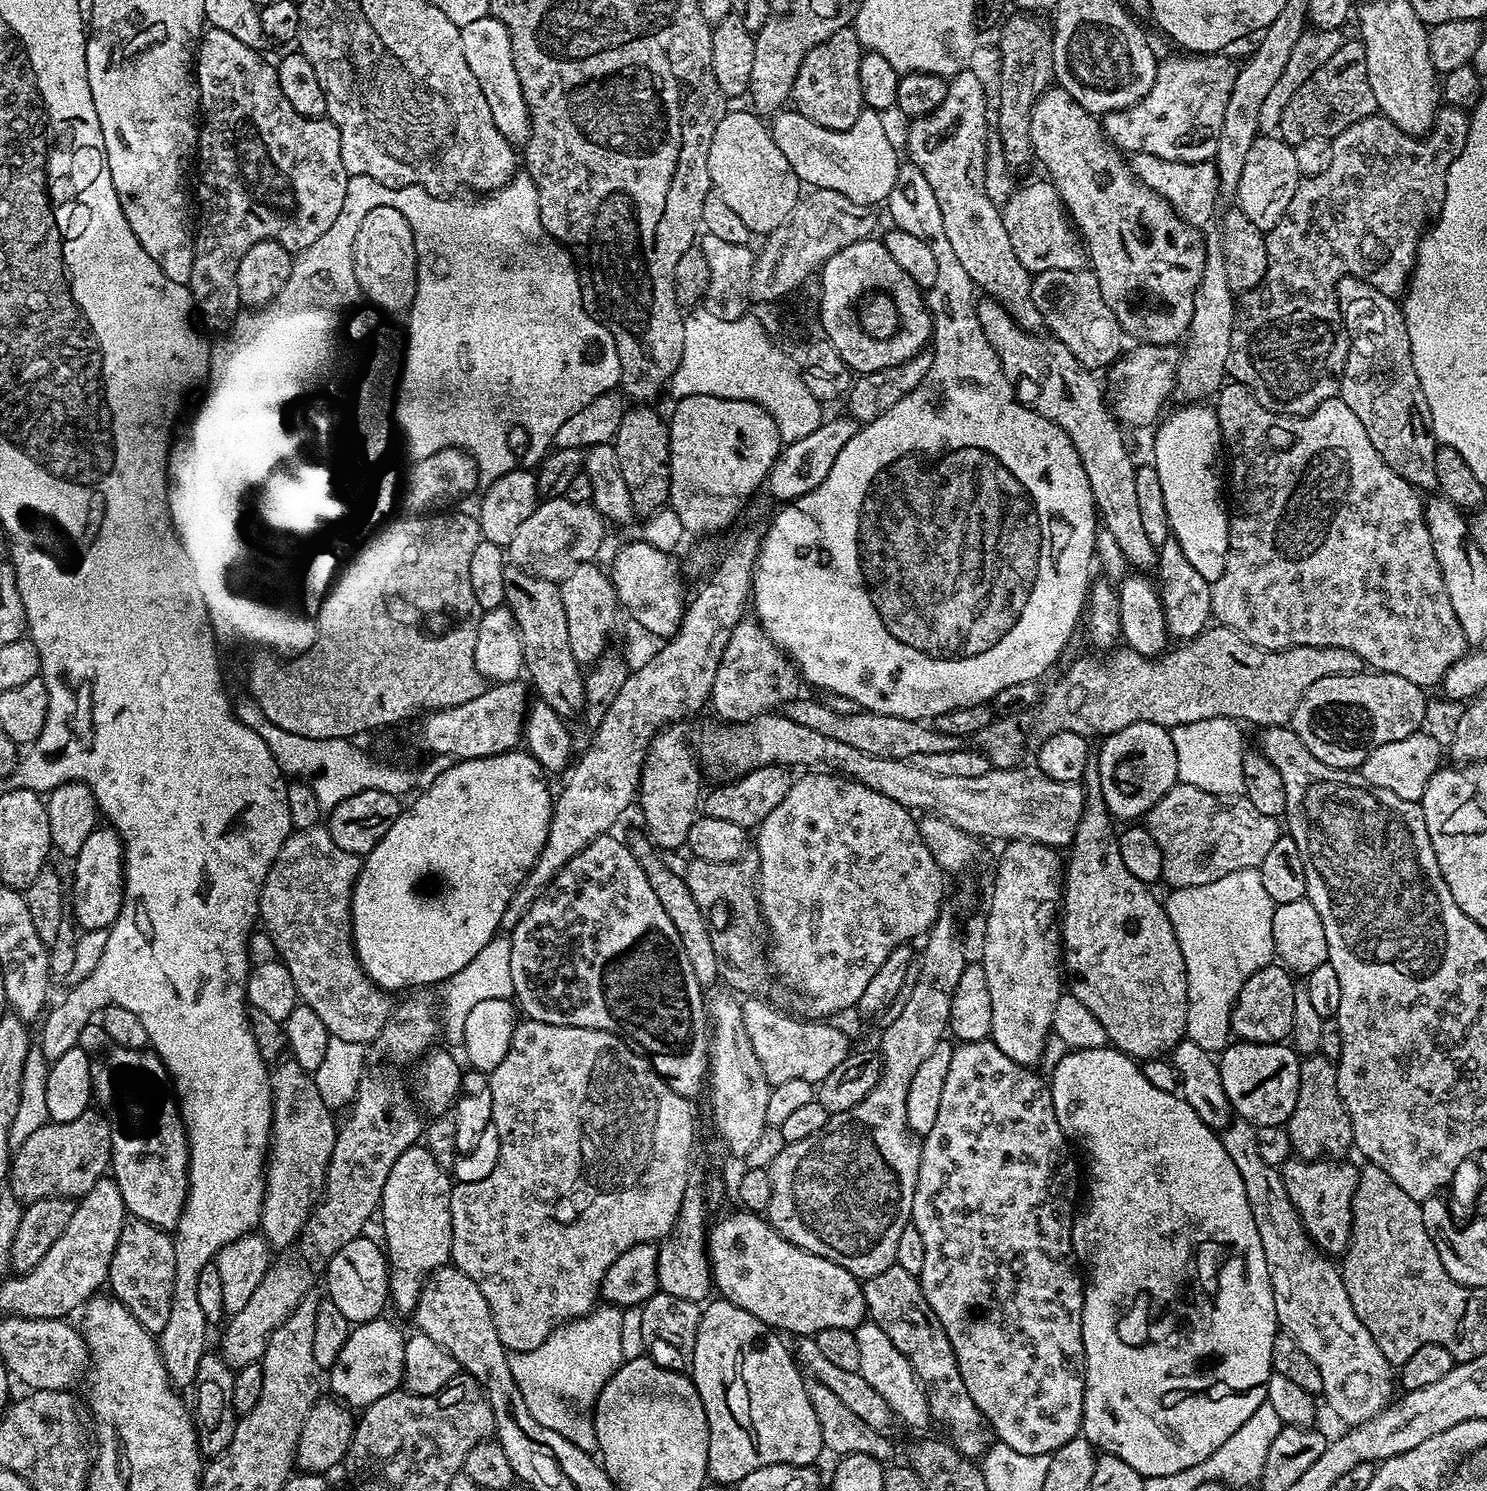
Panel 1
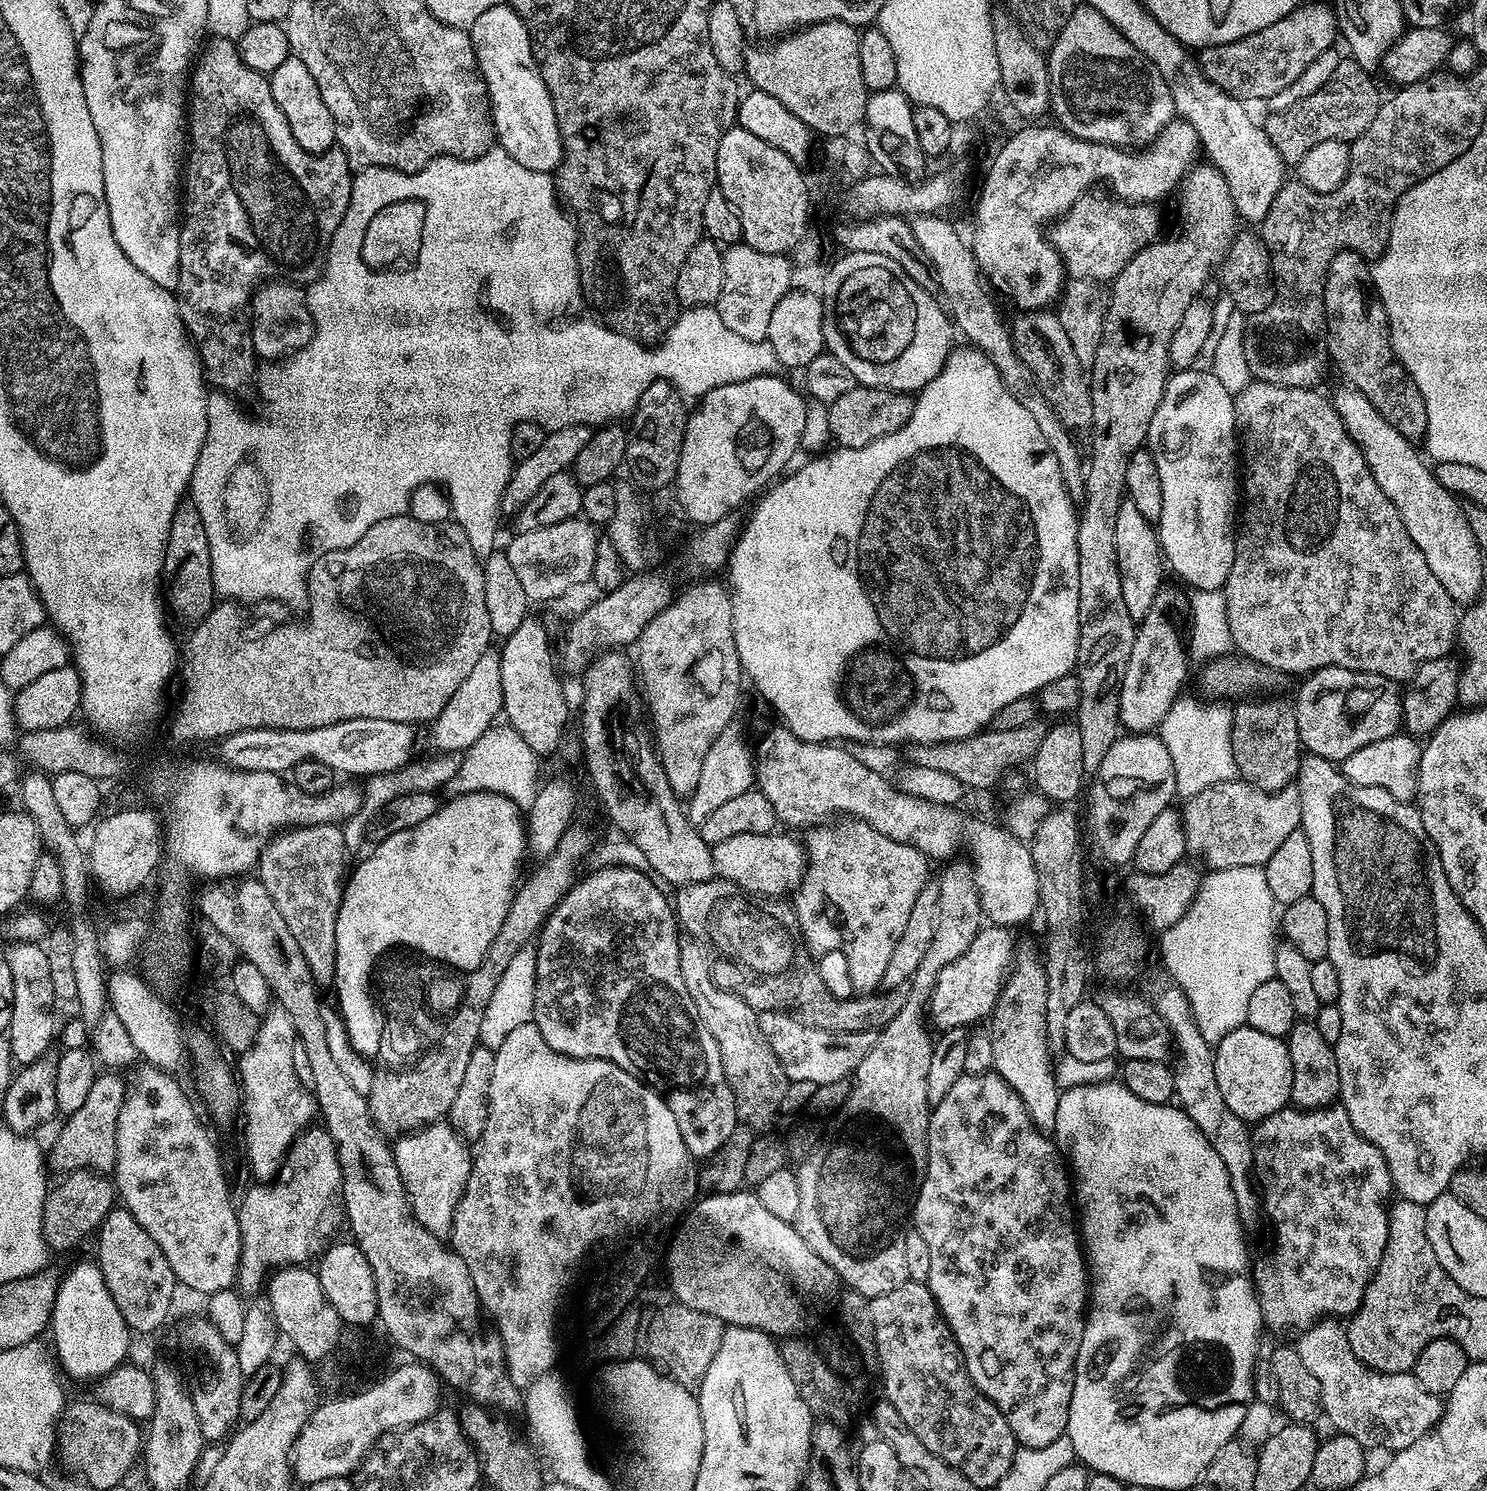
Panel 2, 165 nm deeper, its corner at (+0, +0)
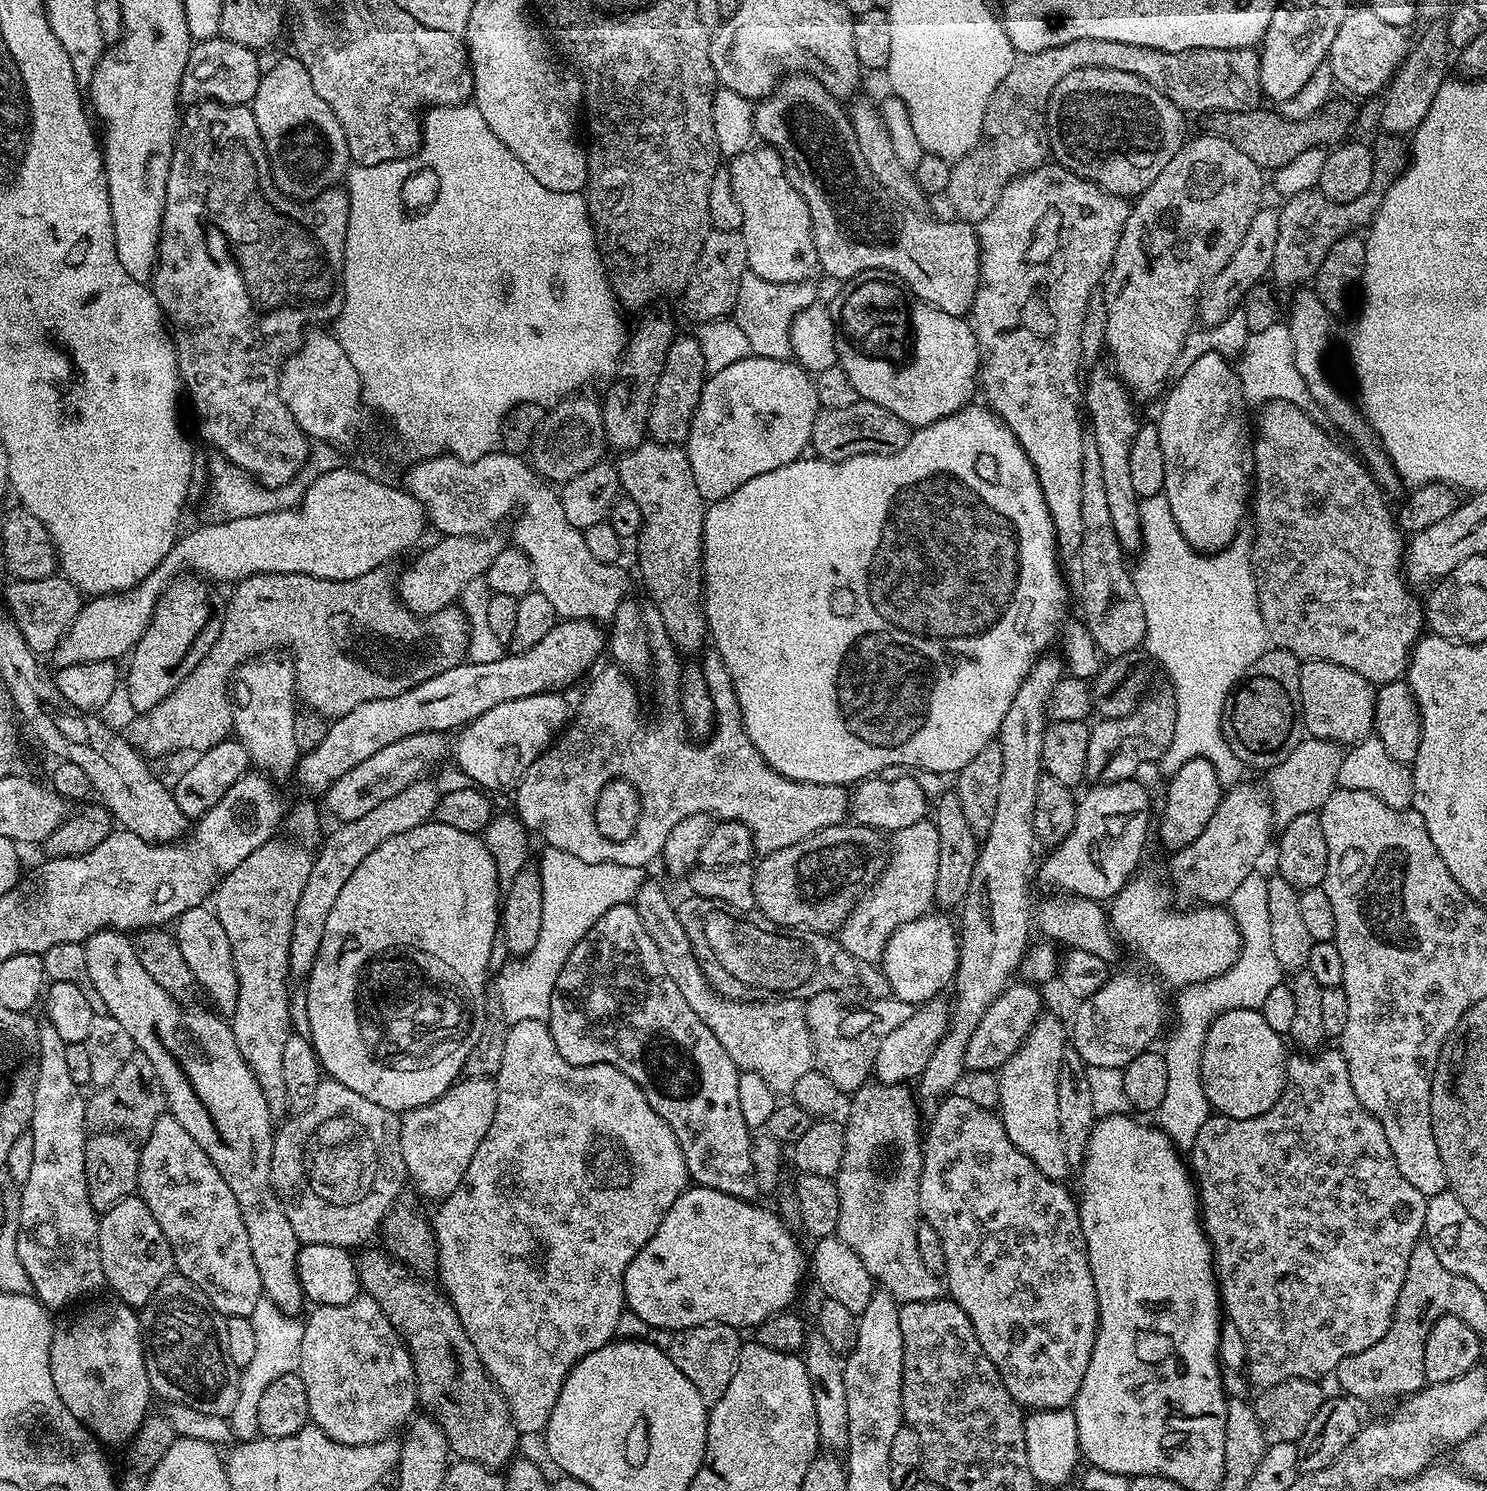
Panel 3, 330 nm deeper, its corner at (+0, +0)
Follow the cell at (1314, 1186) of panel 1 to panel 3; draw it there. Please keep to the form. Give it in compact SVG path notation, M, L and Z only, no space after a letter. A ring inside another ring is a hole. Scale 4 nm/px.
M1338 1050L1324 1051L1296 1054L1300 1056L1289 1055L1286 1060L1284 1089L1278 1102L1274 1102L1274 1106L1270 1106L1266 1114L1249 1120L1229 1120L1219 1114L1209 1115L1202 1130L1198 1130L1198 1138L1194 1138L1194 1146L1190 1149L1190 1171L1200 1201L1204 1233L1212 1246L1222 1308L1227 1319L1238 1326L1242 1342L1246 1342L1246 1373L1260 1390L1274 1387L1287 1379L1319 1381L1322 1376L1331 1377L1342 1358L1350 1358L1369 1346L1374 1346L1374 1342L1378 1342L1378 1338L1382 1338L1390 1326L1402 1282L1406 1282L1406 1266L1410 1266L1410 1254L1414 1254L1414 1246L1421 1243L1424 1236L1428 1197L1414 1190L1414 1186L1410 1186L1410 1182L1402 1178L1402 1170L1398 1170L1394 1162L1390 1142L1386 1142L1386 1134L1378 1118L1374 1118L1374 1114L1370 1114L1370 1110L1366 1110L1366 1106L1358 1102L1358 1094L1354 1094L1354 1086L1350 1086L1350 1070L1346 1066L1344 1055Z

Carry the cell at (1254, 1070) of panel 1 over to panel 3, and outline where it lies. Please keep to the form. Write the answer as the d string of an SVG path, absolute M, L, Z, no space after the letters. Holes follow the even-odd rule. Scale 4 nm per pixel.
M1255 1008L1230 1010L1214 1018L1200 1055L1200 1081L1208 1099L1209 1109L1228 1117L1229 1120L1249 1120L1266 1114L1266 1110L1270 1110L1270 1106L1278 1102L1284 1089L1286 1075L1284 1040L1285 1037L1281 1033L1270 1030L1266 1018L1262 1018L1262 1014Z

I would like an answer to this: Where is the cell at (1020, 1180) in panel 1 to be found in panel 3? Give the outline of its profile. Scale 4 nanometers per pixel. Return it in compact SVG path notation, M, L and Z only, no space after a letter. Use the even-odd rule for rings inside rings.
M949 1094L936 1105L936 1113L930 1118L926 1135L923 1137L924 1161L920 1175L920 1216L934 1230L938 1230L938 1238L942 1238L942 1250L946 1254L943 1279L946 1281L947 1295L970 1318L974 1330L978 1334L978 1342L994 1362L998 1374L1002 1374L1002 1382L1006 1382L1006 1390L1010 1390L1010 1398L1024 1410L1042 1408L1066 1408L1075 1401L1078 1390L1082 1386L1082 1378L1086 1378L1086 1366L1090 1366L1090 1354L1096 1341L1096 1325L1100 1323L1098 1298L1094 1290L1094 1278L1090 1274L1088 1247L1084 1241L1084 1231L1080 1225L1080 1209L1075 1195L1071 1196L1059 1180L1046 1178L1022 1150L1010 1142L1004 1129L1004 1123L993 1109L977 1106L970 1102L967 1094Z

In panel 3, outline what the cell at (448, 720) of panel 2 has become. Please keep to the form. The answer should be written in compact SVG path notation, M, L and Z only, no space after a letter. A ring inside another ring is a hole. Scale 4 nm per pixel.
M425 778L414 782L402 790L402 794L386 798L386 802L374 806L374 810L362 814L362 818L337 823L337 828L325 838L320 853L315 853L310 878L306 878L306 886L302 886L302 898L298 898L298 906L294 906L294 926L288 955L288 970L293 977L307 977L312 969L322 946L322 934L326 934L326 918L330 918L330 906L334 906L338 890L346 886L346 878L358 870L358 862L362 862L362 858L368 857L373 850L378 850L382 842L387 842L398 834L406 834L406 830L414 830L414 826L422 826L433 819L442 792L430 780Z

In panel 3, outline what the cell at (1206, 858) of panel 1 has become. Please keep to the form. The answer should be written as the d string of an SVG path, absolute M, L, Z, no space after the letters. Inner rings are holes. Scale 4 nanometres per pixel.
M1305 738L1300 745L1278 766L1267 769L1266 791L1272 806L1272 814L1277 825L1289 824L1298 814L1316 812L1326 802L1338 785L1338 770L1342 766L1345 749L1335 740L1313 740Z

